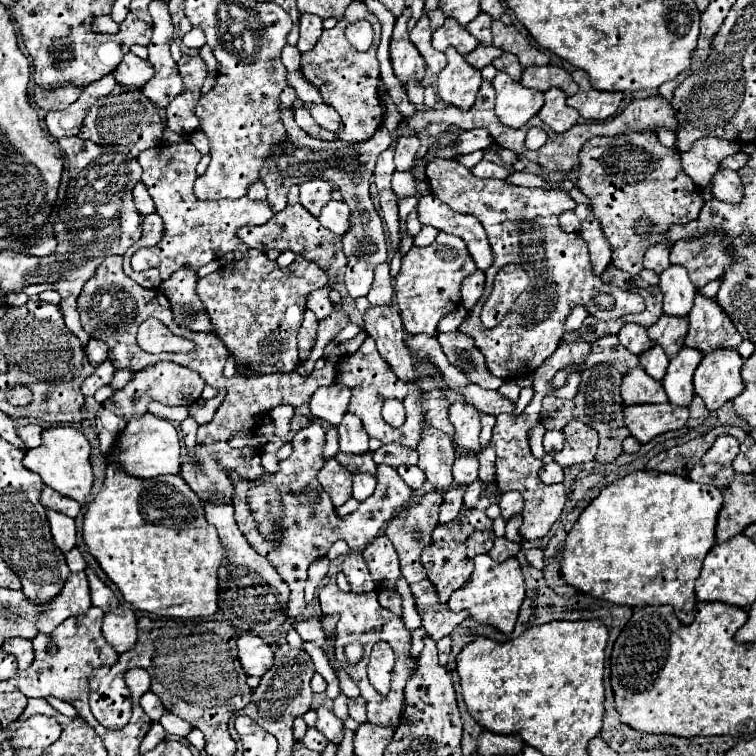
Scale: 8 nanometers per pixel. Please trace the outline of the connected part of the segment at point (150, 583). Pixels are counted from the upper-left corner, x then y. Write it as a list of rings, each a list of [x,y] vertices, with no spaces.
[[[108,463],[106,481],[84,515],[84,543],[86,551],[98,559],[124,599],[136,609],[182,619],[204,619],[218,611],[218,569],[224,563],[224,547],[216,527],[208,525],[204,517],[204,501],[192,493],[180,475],[138,479],[126,475],[120,465]]]

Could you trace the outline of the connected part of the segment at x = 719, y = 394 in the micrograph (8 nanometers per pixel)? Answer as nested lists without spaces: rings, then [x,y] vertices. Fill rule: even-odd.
[[[716,349],[716,353],[704,355],[704,359],[700,361],[700,365],[694,373],[694,391],[696,391],[696,395],[702,397],[702,401],[706,403],[708,409],[714,411],[718,407],[722,407],[726,401],[740,395],[740,391],[744,389],[744,383],[740,377],[742,363],[744,363],[744,359],[740,357],[740,353],[736,349]]]

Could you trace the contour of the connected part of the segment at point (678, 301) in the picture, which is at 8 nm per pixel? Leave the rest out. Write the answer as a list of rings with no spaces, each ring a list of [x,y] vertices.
[[[670,265],[662,273],[658,273],[658,279],[658,287],[664,293],[664,313],[686,317],[696,293],[696,287],[692,285],[688,271],[682,265]]]

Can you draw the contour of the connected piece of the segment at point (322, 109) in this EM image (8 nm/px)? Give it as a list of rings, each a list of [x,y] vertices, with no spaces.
[[[296,101],[296,103],[294,103],[294,109],[300,107],[300,105],[308,107],[310,113],[312,113],[312,117],[314,117],[326,131],[332,131],[332,133],[338,131],[338,127],[340,127],[340,115],[338,115],[332,107],[328,107],[328,105],[324,105],[324,103],[322,103],[322,105],[314,105],[314,103]]]

